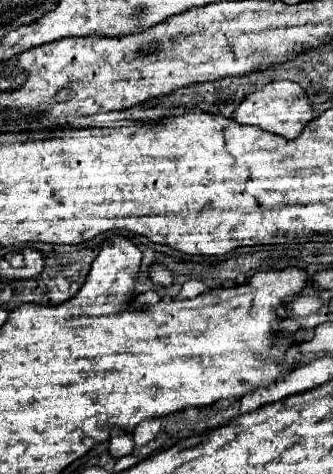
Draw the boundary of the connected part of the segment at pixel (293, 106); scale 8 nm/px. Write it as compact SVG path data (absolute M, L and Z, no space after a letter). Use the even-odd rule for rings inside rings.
M271 82L267 86L263 86L261 90L249 94L241 104L239 108L235 110L233 114L233 120L239 122L239 124L251 124L251 126L259 126L271 134L279 134L287 140L293 140L297 138L303 128L315 120L317 116L313 114L313 108L309 104L309 98L307 94L303 92L303 88L295 82ZM305 100L305 102L301 102ZM305 108L305 110L303 110Z

